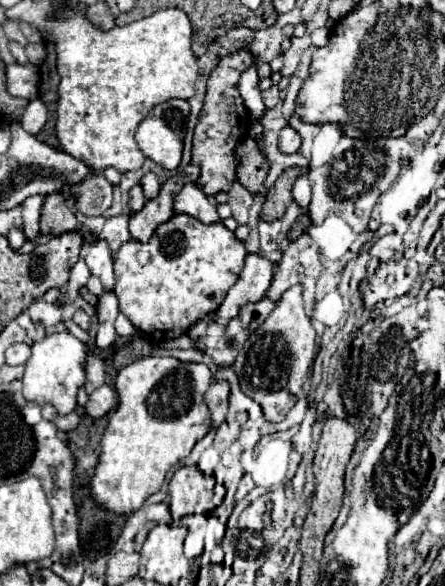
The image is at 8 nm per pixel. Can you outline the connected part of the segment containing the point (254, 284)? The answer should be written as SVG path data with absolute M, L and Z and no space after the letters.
M247 254L245 268L237 284L227 292L223 304L217 308L213 322L225 328L229 320L235 318L245 304L257 302L265 296L271 280L273 280L273 264L259 254Z

